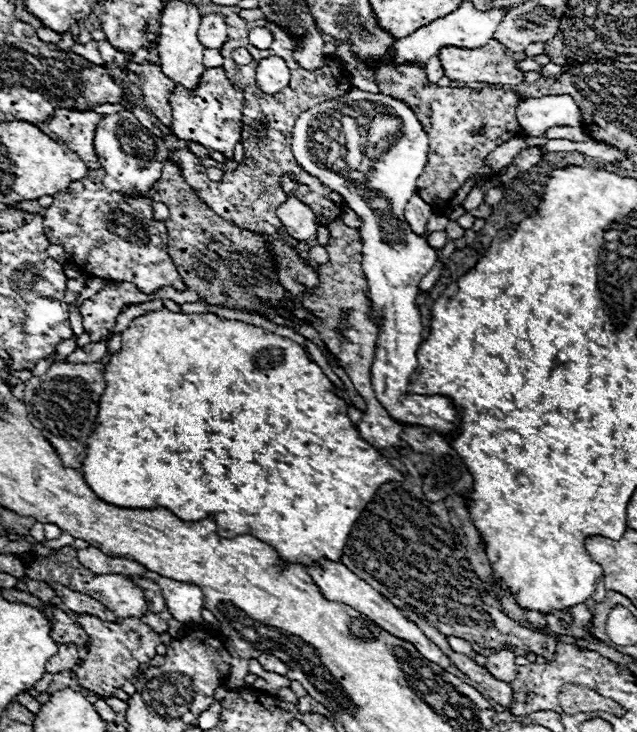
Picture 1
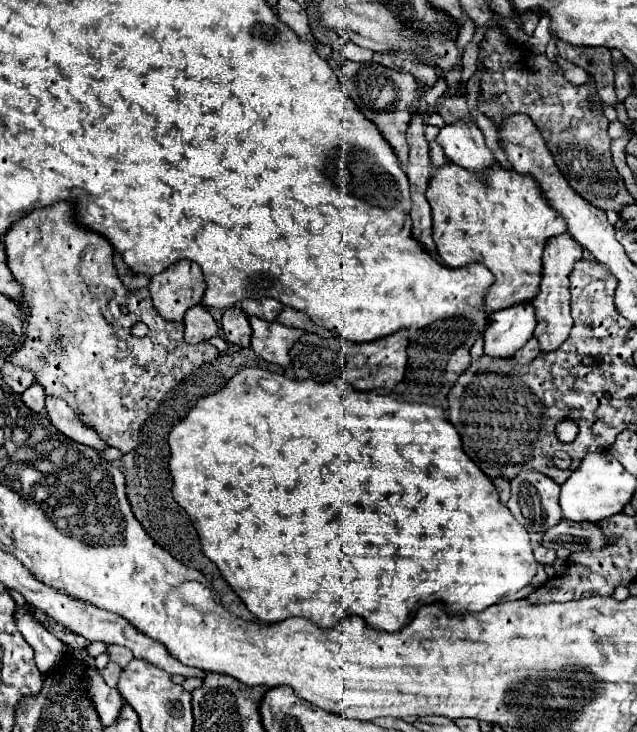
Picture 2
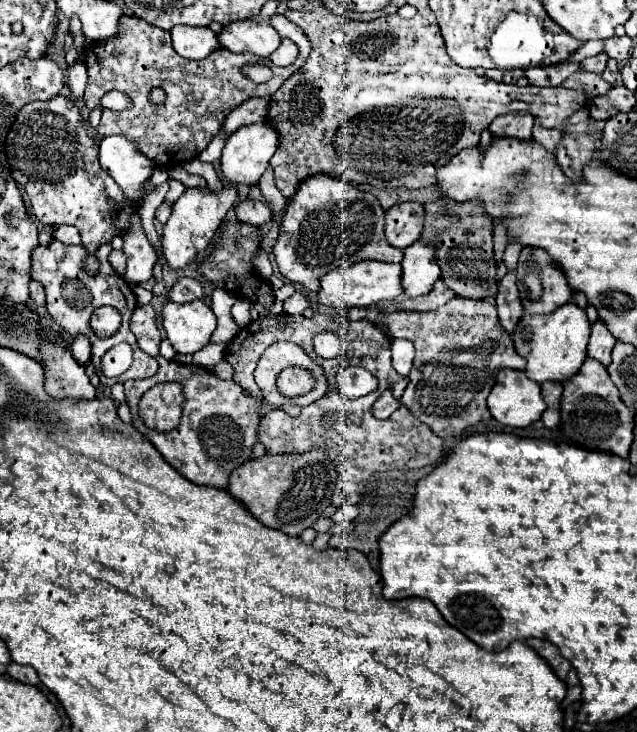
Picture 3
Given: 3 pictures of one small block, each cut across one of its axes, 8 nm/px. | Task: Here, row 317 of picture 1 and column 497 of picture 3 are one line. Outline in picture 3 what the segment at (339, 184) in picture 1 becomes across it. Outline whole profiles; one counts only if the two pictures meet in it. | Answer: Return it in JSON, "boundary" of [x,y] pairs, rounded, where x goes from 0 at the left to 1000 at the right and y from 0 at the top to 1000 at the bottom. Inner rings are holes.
{"boundary":[[[791,503],[779,514],[779,525],[766,541],[769,566],[794,582],[823,585],[848,574],[857,552],[848,538],[848,525],[832,519],[826,508]]]}

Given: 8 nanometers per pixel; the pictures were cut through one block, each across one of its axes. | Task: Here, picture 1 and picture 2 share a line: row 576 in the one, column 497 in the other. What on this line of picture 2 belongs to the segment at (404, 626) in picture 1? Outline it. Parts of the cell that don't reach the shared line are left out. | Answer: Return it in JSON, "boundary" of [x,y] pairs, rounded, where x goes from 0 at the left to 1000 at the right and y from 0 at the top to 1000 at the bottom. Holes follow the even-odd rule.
{"boundary":[[[813,415],[769,429],[769,443],[760,451],[760,484],[772,489],[804,489],[832,462],[841,445],[841,432],[835,415]]]}

